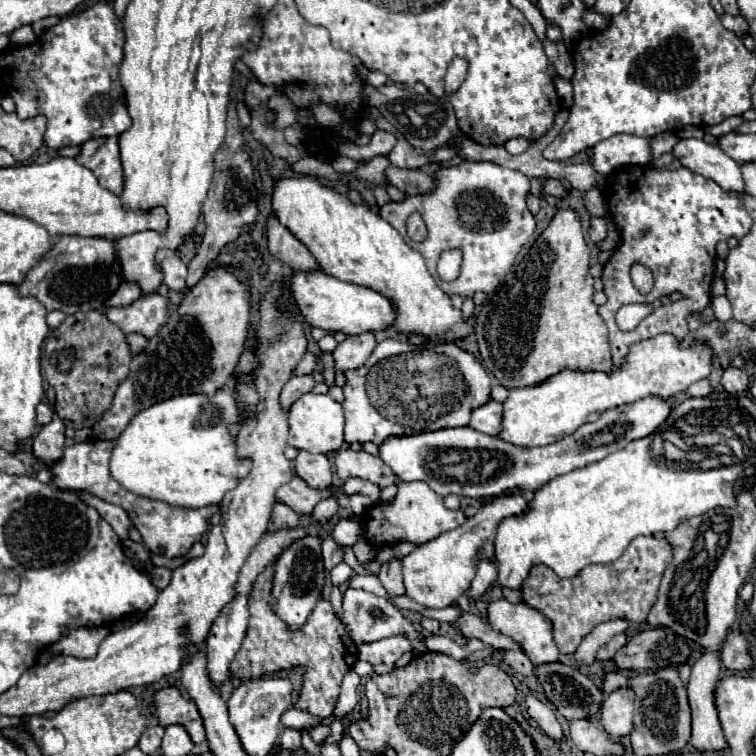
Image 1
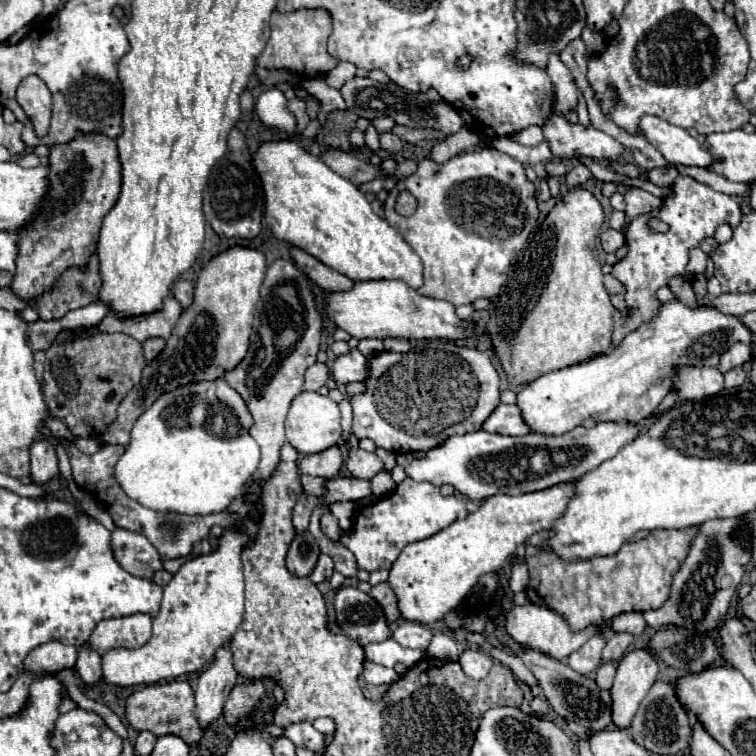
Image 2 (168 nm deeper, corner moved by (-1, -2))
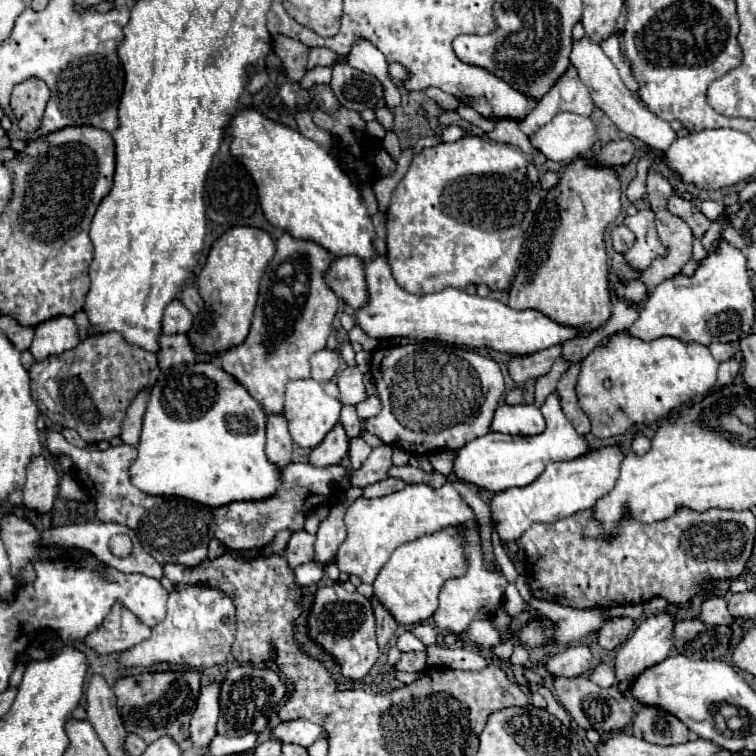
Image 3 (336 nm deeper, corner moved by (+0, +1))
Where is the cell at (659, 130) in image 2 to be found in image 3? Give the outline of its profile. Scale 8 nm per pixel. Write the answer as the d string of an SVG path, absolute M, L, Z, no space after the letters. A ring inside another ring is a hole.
M583 36L581 40L575 40L573 42L573 52L571 52L571 64L577 68L579 78L583 80L583 84L589 88L593 104L597 108L601 108L615 122L615 126L619 130L623 130L625 134L629 134L629 136L645 142L653 150L665 152L671 146L671 142L677 136L671 130L669 122L663 120L663 118L659 118L659 116L655 116L653 112L649 112L647 108L641 108L637 104L637 100L631 96L631 92L627 90L627 86L619 78L619 72L617 72L615 64L603 54L603 50L601 50L599 44L595 44L593 40L589 40L587 36Z

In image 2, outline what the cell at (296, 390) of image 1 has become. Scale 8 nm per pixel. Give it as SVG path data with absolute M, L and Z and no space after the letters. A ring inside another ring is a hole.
M314 363L312 367L306 369L304 375L304 391L318 391L328 379L328 367L324 363Z

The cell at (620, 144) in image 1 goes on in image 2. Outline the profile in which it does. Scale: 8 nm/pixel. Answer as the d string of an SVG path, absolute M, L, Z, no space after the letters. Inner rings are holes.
M552 115L544 125L544 137L550 141L554 157L576 157L586 155L592 159L616 161L622 157L626 147L614 137L582 125L570 125L562 115Z

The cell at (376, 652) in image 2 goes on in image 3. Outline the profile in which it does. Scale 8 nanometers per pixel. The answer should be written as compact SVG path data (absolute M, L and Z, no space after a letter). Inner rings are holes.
M403 632L399 638L397 638L397 648L401 652L411 652L411 650L425 650L423 642L413 634L413 632Z

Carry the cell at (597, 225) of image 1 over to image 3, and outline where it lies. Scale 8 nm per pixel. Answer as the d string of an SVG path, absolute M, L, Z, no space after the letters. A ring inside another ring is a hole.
M617 226L617 228L613 228L611 238L613 238L613 248L615 248L615 252L627 252L627 250L633 246L633 242L635 242L635 234L633 234L627 226Z

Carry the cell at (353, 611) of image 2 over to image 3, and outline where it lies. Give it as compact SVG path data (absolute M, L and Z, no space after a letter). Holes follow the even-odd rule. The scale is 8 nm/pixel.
M337 582L333 586L319 586L313 598L313 606L307 614L307 632L323 652L331 654L339 664L341 674L349 680L361 680L369 674L379 658L379 646L375 642L375 616L371 602L359 592L345 592Z

